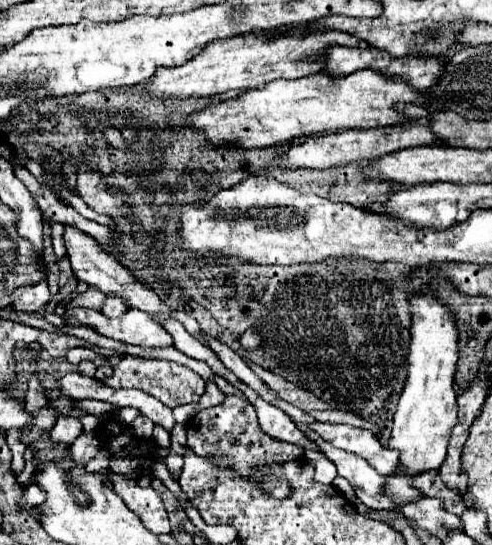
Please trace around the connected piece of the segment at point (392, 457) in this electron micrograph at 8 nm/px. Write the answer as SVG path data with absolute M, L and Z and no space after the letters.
M319 421L311 423L311 429L319 433L321 439L329 441L333 447L363 457L383 477L395 475L395 471L399 471L399 451L381 445L379 439L367 429L357 429L351 425L337 425L337 423L319 423Z

